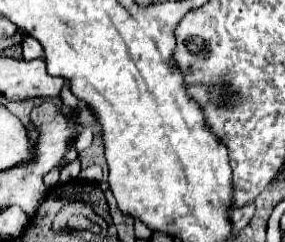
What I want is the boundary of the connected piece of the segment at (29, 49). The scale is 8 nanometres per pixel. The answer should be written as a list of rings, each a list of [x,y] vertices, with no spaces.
[[[24,36],[24,40],[22,40],[22,50],[24,50],[24,58],[26,58],[26,60],[32,60],[32,58],[42,56],[42,46],[40,46],[34,38],[30,38],[30,36]]]

